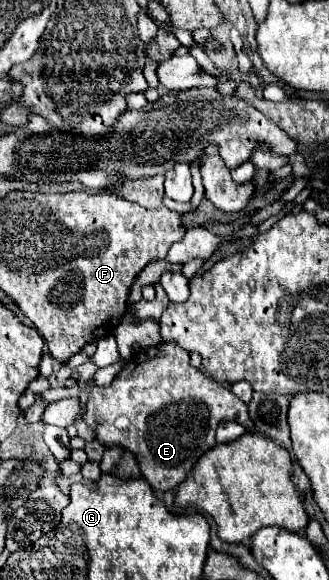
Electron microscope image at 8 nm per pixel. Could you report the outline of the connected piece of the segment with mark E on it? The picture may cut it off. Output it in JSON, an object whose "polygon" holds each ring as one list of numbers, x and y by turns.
{"polygon":[[163,341,155,347,145,347,131,357,131,361,121,369,109,387,91,387,91,397,87,401,85,419,93,427,95,437,105,445,121,445,129,449,139,463,141,475,149,481,155,493,175,489,187,473,195,467,195,461,207,449,215,447,215,429,221,421,241,423,247,431,255,431,255,423,247,413,247,405,231,393,227,385,219,385,209,379,203,371,191,367,189,353,175,345,175,341]]}

